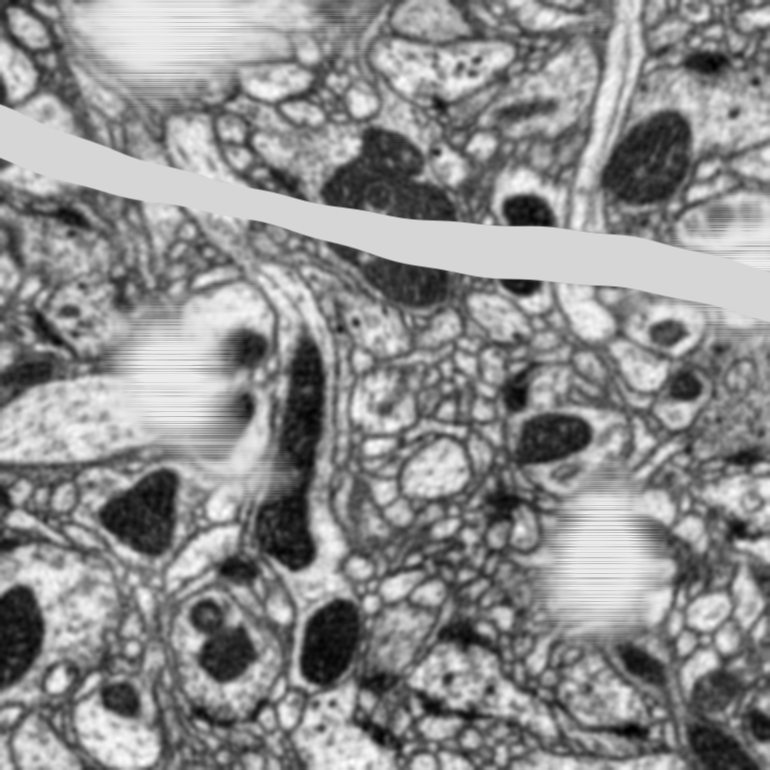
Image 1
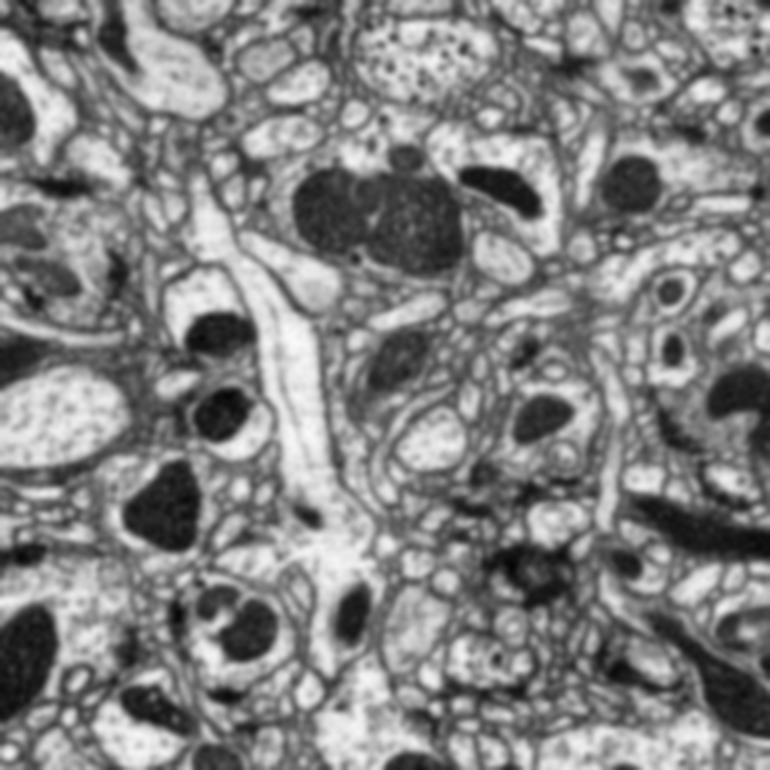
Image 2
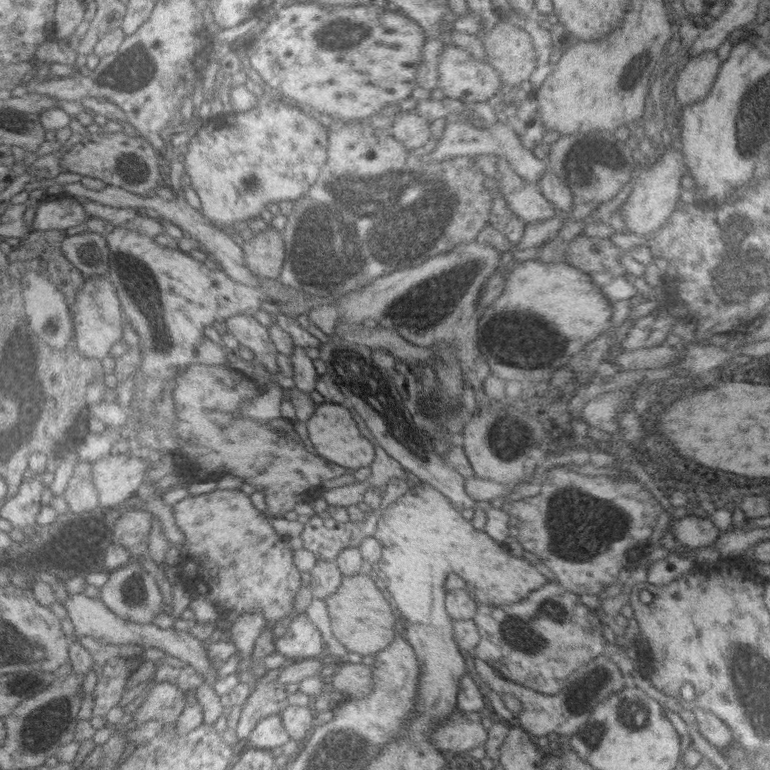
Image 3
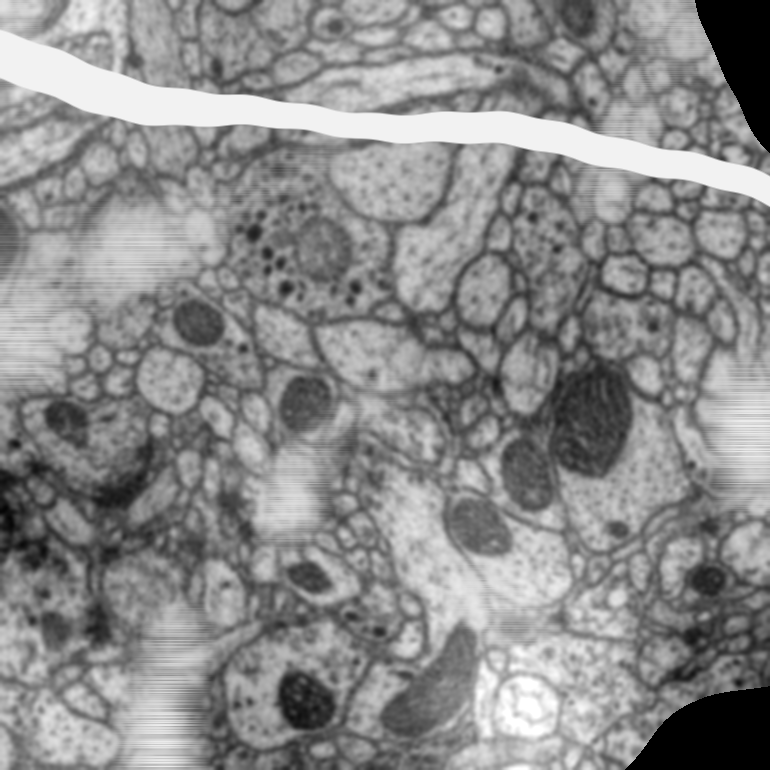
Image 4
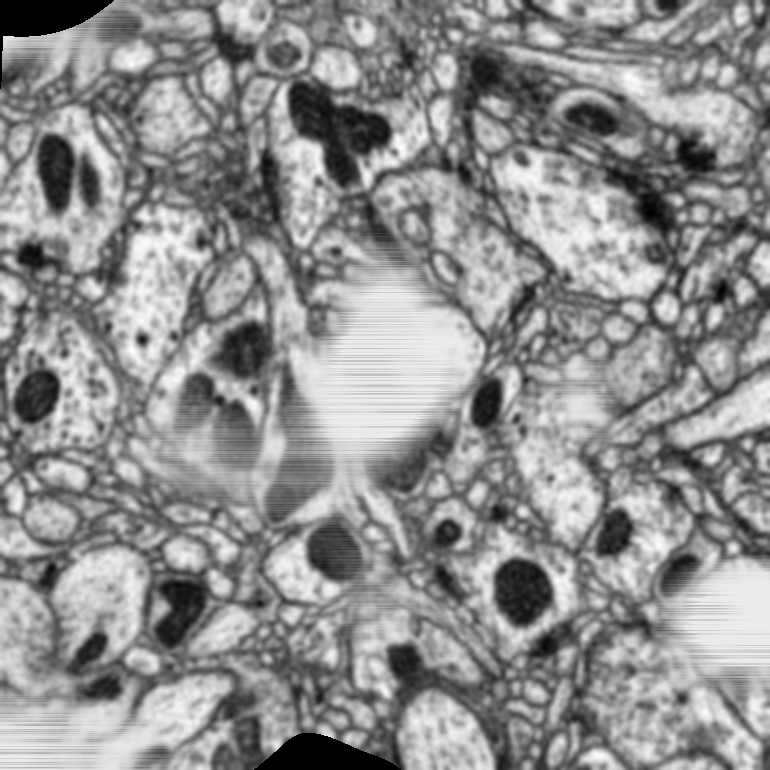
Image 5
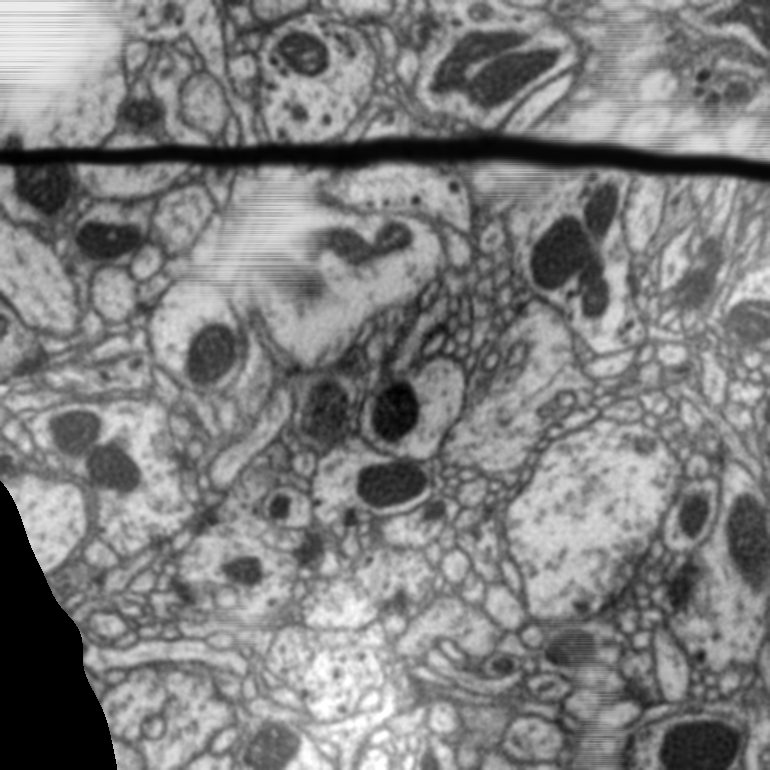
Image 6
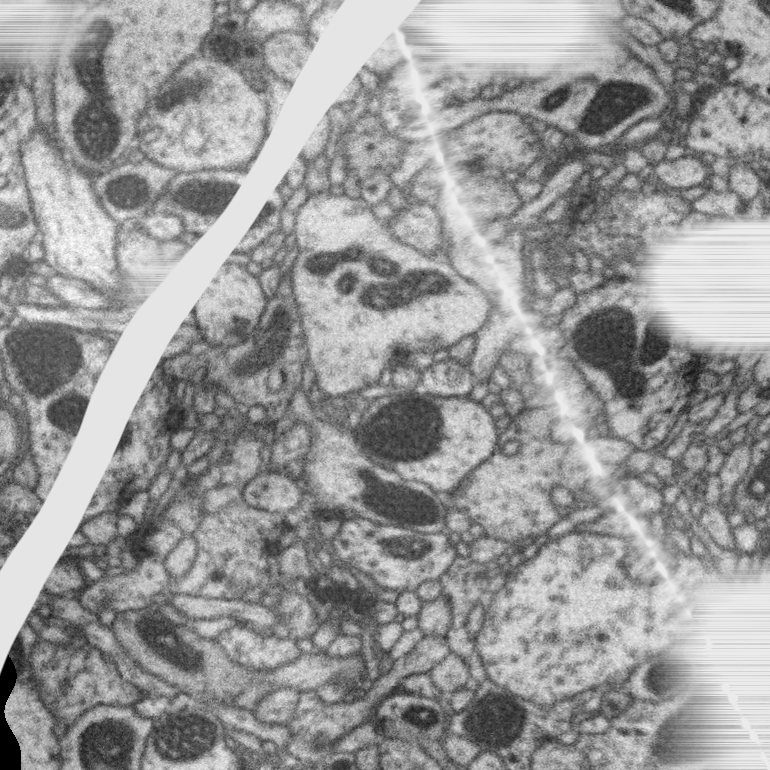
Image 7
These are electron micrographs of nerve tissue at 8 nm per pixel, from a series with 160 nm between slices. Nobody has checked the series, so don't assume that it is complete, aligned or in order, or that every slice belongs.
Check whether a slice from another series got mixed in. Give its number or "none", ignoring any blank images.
4

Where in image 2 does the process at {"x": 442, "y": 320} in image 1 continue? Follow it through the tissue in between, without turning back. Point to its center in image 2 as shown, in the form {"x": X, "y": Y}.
{"x": 422, "y": 307}

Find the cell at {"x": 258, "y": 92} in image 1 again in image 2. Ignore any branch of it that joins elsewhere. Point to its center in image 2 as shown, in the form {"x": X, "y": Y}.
{"x": 308, "y": 81}

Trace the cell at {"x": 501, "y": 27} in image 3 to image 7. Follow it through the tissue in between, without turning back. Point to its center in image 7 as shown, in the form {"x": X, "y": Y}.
{"x": 290, "y": 56}

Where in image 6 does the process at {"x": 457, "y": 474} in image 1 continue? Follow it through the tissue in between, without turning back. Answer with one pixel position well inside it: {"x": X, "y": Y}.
{"x": 415, "y": 415}

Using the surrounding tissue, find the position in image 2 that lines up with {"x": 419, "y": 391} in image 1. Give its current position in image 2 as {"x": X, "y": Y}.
{"x": 414, "y": 360}

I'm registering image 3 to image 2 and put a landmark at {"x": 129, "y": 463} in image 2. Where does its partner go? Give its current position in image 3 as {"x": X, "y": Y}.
{"x": 626, "y": 469}

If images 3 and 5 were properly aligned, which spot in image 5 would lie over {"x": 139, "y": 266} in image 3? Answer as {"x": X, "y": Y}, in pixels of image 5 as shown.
{"x": 297, "y": 117}

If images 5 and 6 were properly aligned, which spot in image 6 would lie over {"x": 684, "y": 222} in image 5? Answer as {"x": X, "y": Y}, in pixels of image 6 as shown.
{"x": 624, "y": 610}

